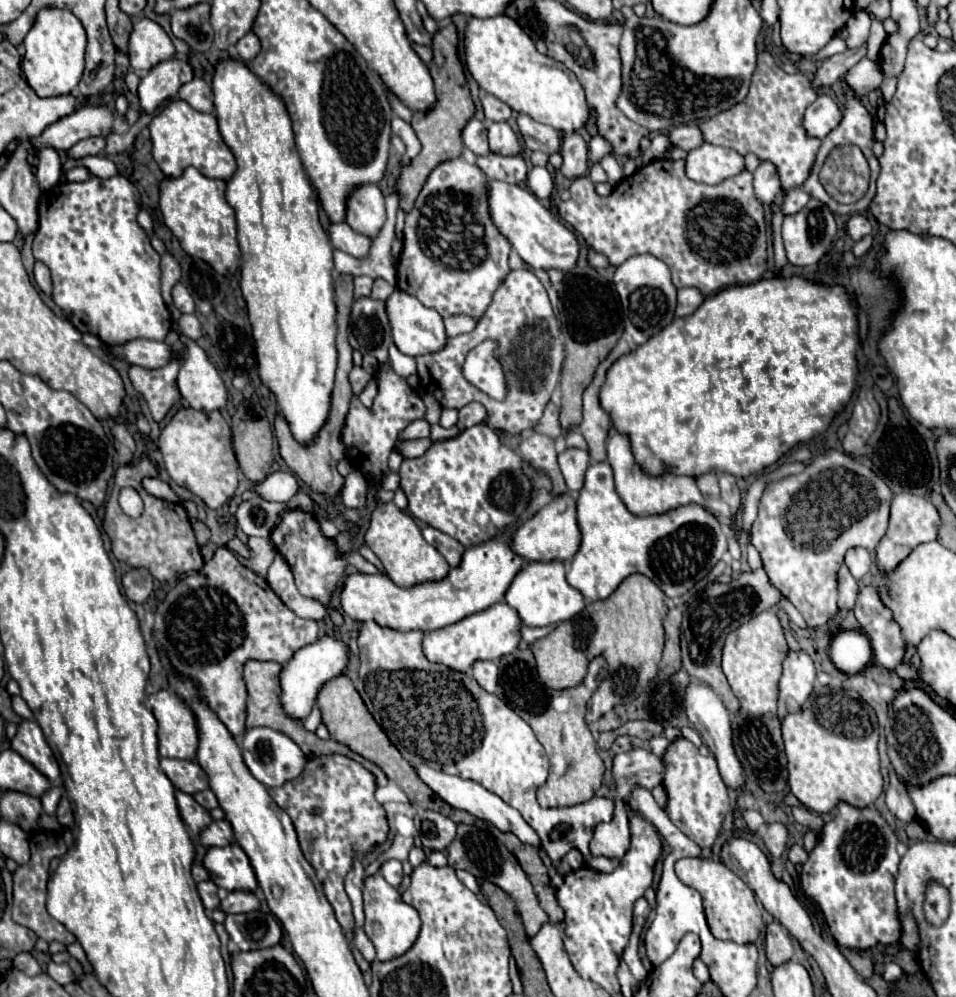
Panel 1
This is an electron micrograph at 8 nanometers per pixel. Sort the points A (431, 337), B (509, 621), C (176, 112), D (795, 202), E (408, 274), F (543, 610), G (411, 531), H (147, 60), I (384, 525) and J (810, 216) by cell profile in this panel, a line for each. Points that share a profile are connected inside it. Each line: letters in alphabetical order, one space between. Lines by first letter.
A
B
C
D
E
F
G I
H
J

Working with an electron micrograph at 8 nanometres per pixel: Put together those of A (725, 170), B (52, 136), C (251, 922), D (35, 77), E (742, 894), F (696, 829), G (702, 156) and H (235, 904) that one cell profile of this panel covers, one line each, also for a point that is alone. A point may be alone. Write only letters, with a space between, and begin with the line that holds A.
A G
B
C
D
E
F
H

